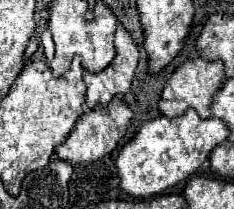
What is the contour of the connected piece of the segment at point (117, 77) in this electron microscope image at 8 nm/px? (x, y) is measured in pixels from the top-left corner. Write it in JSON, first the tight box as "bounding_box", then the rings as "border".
{"bounding_box":[84,22,138,108],"border":[[[118,22],[116,36],[114,36],[116,56],[110,66],[106,66],[102,72],[88,72],[84,70],[84,82],[86,82],[86,104],[88,108],[94,106],[106,106],[110,98],[122,96],[128,92],[132,84],[132,76],[138,66],[138,48],[130,36],[130,32]]]}

